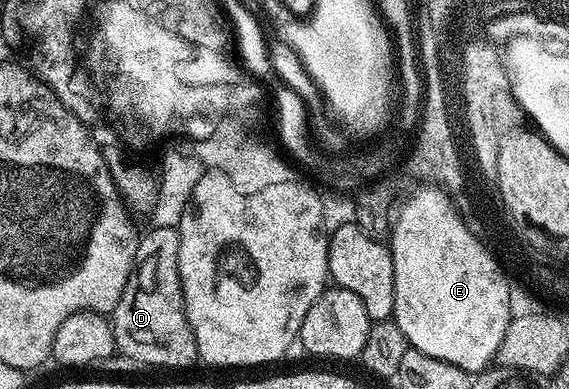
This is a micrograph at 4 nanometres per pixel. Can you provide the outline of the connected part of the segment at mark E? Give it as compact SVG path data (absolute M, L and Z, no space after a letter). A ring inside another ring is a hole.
M435 186L417 190L395 216L390 234L394 265L392 319L398 329L402 329L409 347L416 347L430 357L438 357L438 361L458 365L458 369L463 371L479 373L495 360L502 337L512 320L508 292L510 283L508 279L499 280L500 275L496 273L498 267L490 266L490 260L476 252L471 235L467 235L465 227L458 226L457 217L450 217L449 203L440 200L436 190Z

